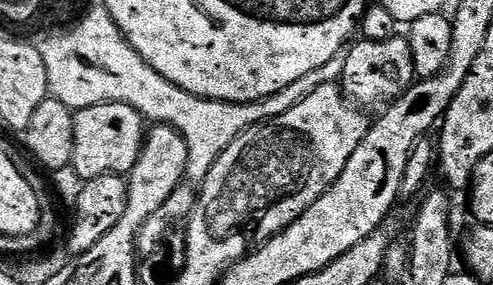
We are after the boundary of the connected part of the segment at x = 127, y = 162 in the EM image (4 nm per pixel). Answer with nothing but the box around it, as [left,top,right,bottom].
[71,102,147,183]

